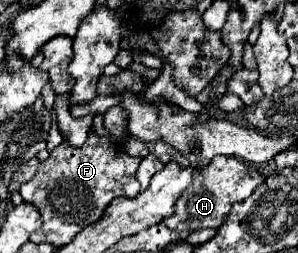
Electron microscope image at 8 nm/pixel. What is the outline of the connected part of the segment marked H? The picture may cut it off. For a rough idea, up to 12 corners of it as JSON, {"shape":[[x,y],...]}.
{"shape":[[217,157],[177,199],[169,229],[217,229],[265,177]]}

